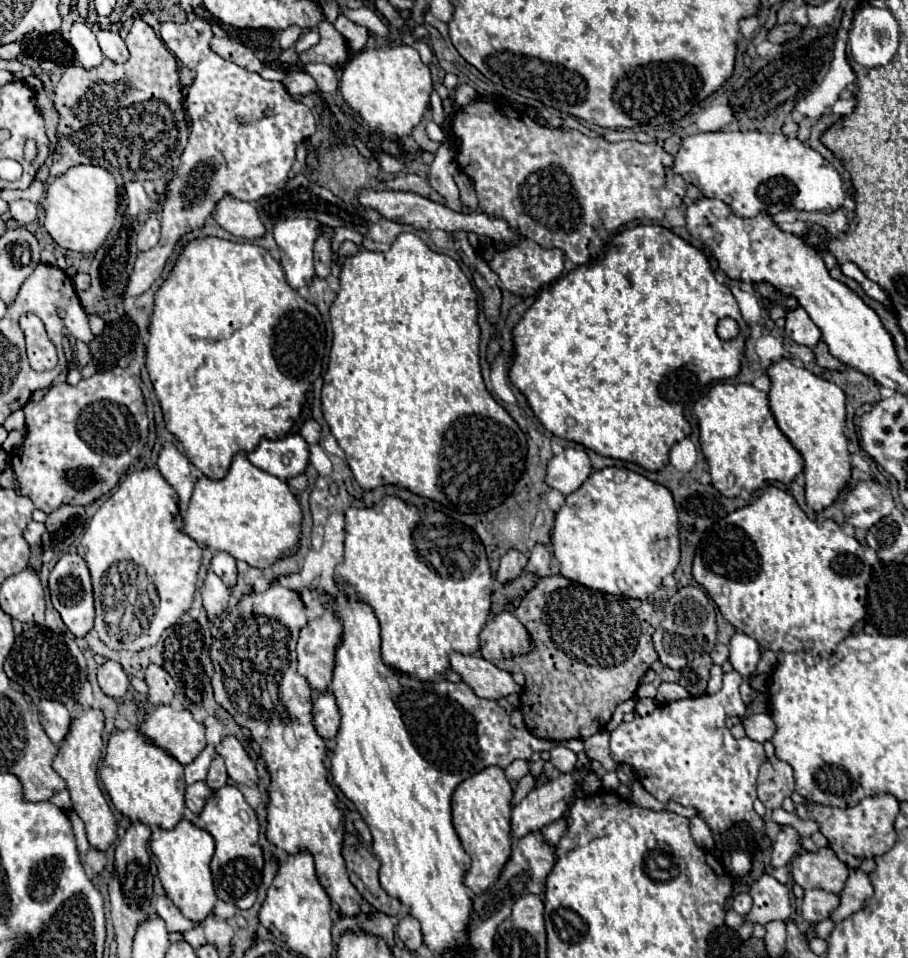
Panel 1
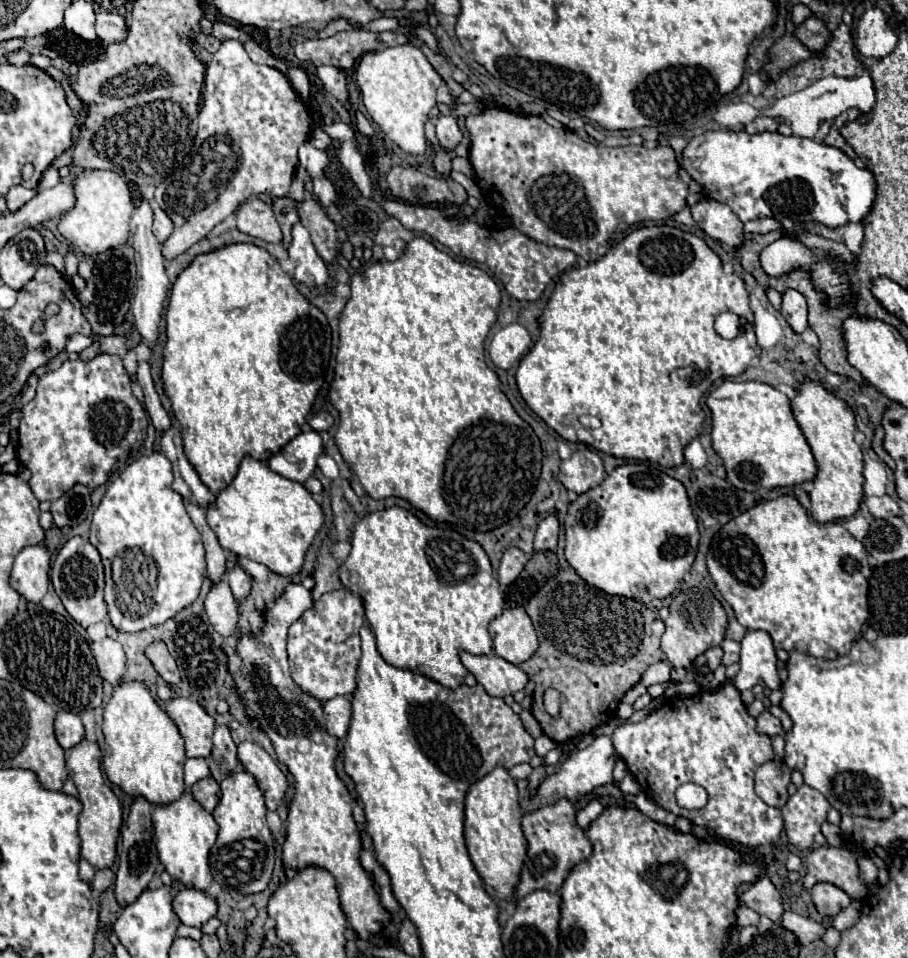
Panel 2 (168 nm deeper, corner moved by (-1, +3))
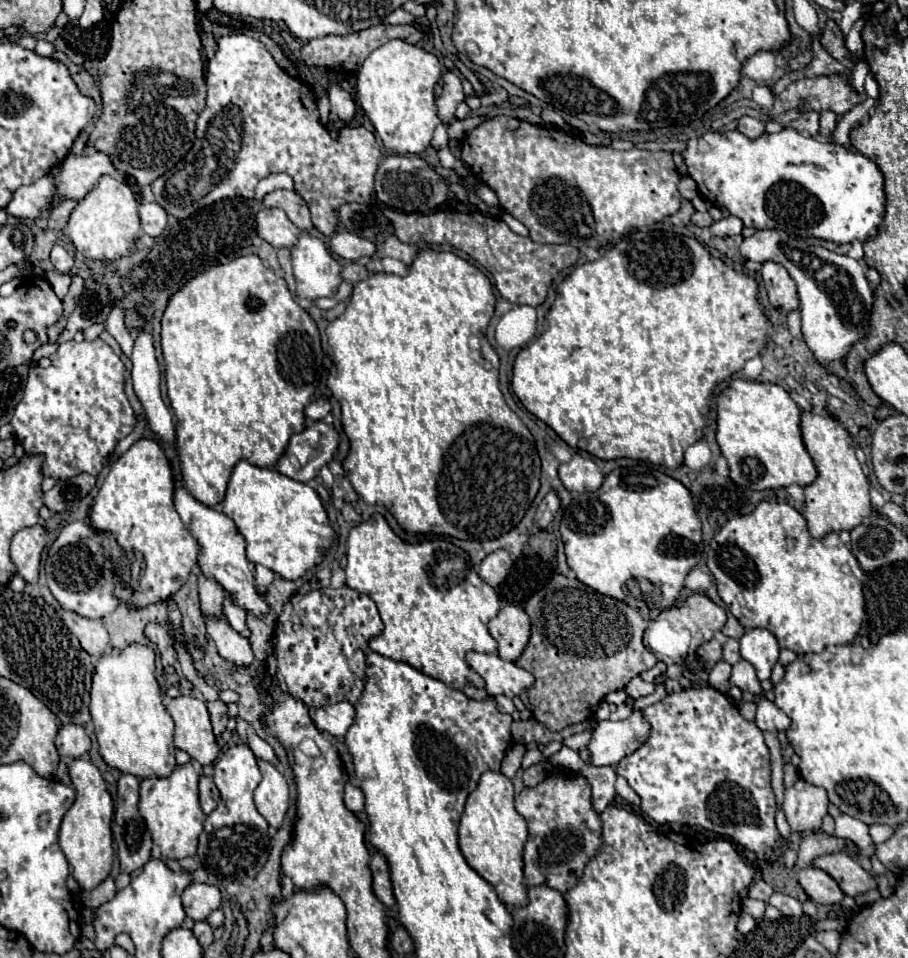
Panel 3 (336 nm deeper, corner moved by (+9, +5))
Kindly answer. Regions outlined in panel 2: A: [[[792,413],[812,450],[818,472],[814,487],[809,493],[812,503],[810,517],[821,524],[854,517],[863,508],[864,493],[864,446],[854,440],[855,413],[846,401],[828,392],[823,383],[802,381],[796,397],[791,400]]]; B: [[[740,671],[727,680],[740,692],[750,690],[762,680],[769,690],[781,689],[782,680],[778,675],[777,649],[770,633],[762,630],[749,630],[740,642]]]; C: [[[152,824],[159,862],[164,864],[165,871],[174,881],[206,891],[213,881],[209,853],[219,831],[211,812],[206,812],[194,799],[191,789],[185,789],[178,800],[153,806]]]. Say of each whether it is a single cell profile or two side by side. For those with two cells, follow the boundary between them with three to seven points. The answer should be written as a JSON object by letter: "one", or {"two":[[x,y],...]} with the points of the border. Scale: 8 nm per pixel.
{"A":"one","B":"one","C":"one"}

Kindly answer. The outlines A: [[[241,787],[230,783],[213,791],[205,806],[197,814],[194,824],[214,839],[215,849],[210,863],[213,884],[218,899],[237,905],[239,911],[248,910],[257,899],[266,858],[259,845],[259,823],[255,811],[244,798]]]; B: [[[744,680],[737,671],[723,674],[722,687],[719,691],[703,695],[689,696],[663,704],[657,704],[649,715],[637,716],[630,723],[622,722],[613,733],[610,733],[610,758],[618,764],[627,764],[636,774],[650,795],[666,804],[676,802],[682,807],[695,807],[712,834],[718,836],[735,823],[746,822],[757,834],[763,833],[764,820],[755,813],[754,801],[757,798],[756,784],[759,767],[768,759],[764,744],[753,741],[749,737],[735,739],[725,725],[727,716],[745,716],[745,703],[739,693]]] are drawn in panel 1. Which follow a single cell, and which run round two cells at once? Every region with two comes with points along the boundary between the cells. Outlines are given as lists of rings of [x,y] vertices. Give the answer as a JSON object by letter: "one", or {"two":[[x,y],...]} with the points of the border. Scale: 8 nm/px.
{"A":"one","B":"one"}

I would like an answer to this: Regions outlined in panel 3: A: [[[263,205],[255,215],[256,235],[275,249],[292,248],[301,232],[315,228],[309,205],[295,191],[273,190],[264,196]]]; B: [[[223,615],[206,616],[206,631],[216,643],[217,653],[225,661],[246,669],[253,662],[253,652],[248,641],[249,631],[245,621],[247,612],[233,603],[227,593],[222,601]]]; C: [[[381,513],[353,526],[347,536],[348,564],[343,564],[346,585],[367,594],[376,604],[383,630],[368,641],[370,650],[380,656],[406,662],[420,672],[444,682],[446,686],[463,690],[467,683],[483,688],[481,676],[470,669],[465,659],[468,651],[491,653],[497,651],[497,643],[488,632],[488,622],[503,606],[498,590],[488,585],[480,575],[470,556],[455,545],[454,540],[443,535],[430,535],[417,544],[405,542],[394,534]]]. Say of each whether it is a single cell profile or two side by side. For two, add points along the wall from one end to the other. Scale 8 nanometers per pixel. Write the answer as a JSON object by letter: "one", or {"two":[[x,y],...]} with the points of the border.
{"A":{"two":[[263,206],[278,207],[301,231]]},"B":{"two":[[223,615],[237,632],[247,637]]},"C":"one"}

